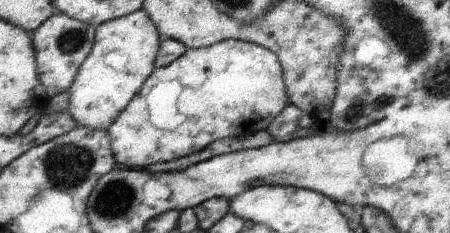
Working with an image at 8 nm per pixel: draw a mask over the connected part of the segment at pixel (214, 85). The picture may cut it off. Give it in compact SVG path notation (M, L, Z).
M229 39L205 48L187 49L181 58L154 69L127 108L106 128L113 158L127 168L146 169L151 164L171 162L201 152L219 139L265 130L289 105L283 73L278 56L255 43Z

